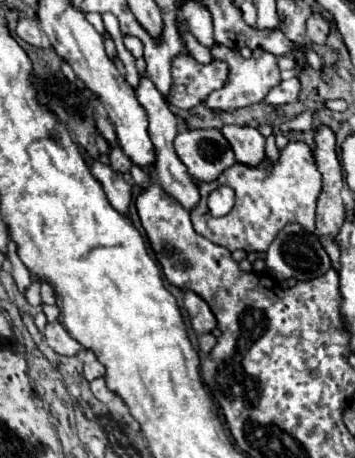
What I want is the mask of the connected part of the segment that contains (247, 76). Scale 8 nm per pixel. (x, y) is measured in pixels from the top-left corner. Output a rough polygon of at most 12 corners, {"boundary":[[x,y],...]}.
{"boundary":[[211,50],[229,82],[205,100],[215,112],[257,104],[281,82],[277,56]]}

